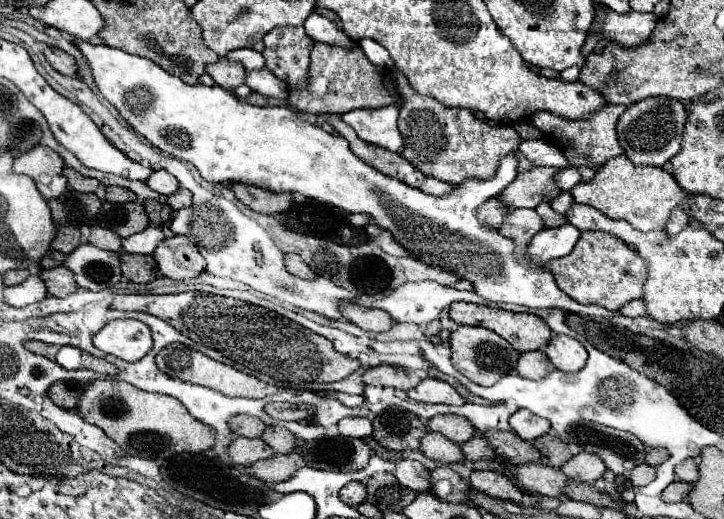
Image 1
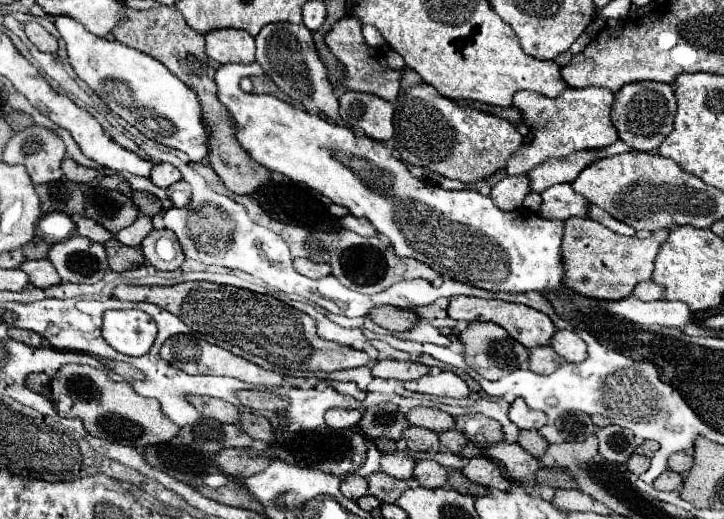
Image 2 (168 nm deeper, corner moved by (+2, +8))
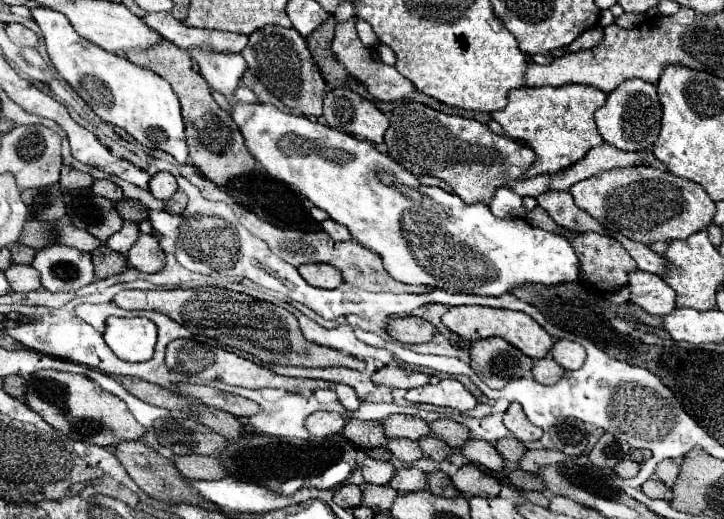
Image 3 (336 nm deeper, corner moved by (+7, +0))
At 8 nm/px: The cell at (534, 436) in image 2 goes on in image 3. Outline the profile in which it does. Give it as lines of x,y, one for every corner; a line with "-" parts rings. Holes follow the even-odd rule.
504,438
504,440
498,440
496,442
496,450
500,450
500,456
506,460
506,462
512,462
516,464
520,460
520,454
524,454
524,444
520,444
516,438

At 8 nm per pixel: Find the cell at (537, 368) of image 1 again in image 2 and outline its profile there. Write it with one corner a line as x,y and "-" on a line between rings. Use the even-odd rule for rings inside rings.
537,346
529,350
529,368
537,374
551,374
561,362
563,358
557,352
553,352
551,346

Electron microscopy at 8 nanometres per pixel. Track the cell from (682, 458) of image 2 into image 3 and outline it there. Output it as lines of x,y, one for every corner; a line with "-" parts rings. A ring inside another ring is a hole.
662,460
662,462
656,466
656,470
654,470
656,478
658,478
660,482
664,482
668,488
674,486
674,480
678,478
678,472
680,472
680,464
678,464
676,460

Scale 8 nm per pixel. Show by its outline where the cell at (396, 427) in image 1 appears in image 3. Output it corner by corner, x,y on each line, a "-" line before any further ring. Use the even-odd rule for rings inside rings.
348,420
342,428
342,434
356,444
358,448
374,448
374,446
386,446
384,430
380,422
364,422
364,420

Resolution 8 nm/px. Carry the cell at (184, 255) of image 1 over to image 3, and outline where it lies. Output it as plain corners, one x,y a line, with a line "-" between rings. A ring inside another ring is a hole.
140,234
128,250
128,264
140,272
158,272
164,266
164,252
152,234

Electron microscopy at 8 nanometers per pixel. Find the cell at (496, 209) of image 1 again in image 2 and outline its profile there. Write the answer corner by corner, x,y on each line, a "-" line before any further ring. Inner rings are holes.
507,176
505,180
497,182
491,190
491,200
501,210
517,210
523,206
523,198
529,194
529,180
527,176

